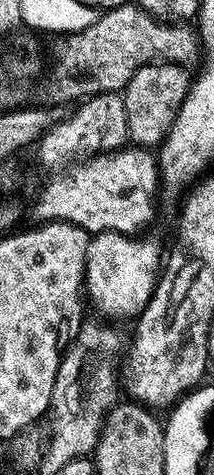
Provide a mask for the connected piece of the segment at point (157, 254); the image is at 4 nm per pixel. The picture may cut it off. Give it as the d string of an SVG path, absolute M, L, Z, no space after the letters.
M99 231L97 234L93 236L90 240L90 244L88 245L88 257L86 258L86 282L84 284L85 294L88 296L88 303L95 307L96 310L99 311L102 316L110 321L118 321L114 319L130 319L133 320L135 317L142 314L142 310L146 308L146 303L152 297L152 293L154 292L154 285L158 282L158 277L160 274L160 260L163 258L164 251L158 248L158 243L154 239L142 239L146 237L135 237L132 235L121 235L120 233L116 233L115 231Z

